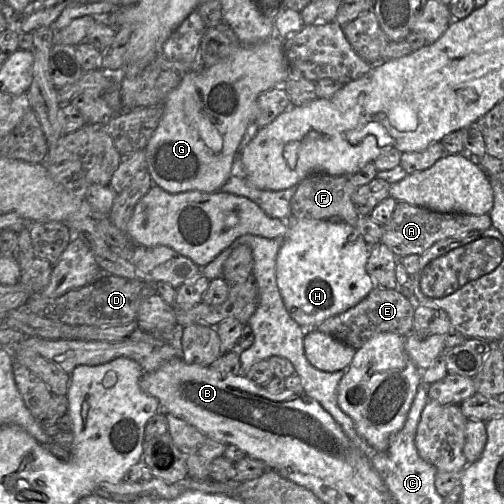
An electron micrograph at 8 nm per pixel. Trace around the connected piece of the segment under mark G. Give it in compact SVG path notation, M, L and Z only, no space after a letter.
M275 28L267 40L255 45L242 45L234 54L219 63L204 67L200 72L187 73L163 101L160 123L143 149L148 173L154 185L171 194L219 191L232 176L232 167L239 156L240 143L249 126L255 122L258 96L275 87L284 88L288 78L289 68L283 51L283 39Z

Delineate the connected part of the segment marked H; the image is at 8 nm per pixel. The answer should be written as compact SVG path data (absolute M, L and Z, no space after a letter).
M292 218L288 227L276 258L276 282L289 315L306 331L312 331L327 318L359 303L376 286L366 271L370 246L356 227L343 222Z

